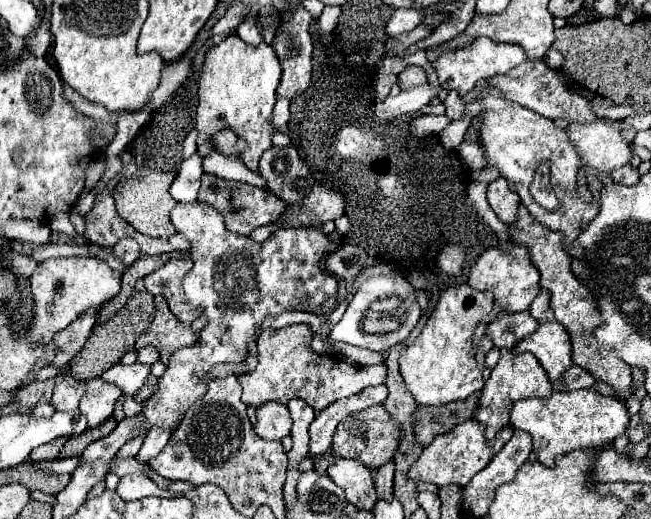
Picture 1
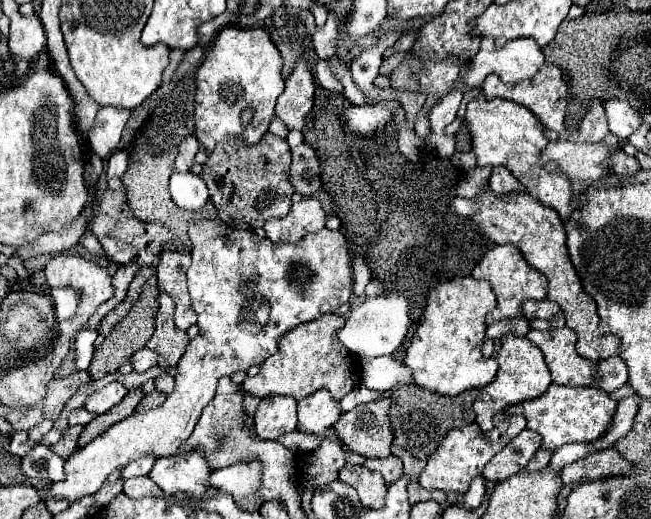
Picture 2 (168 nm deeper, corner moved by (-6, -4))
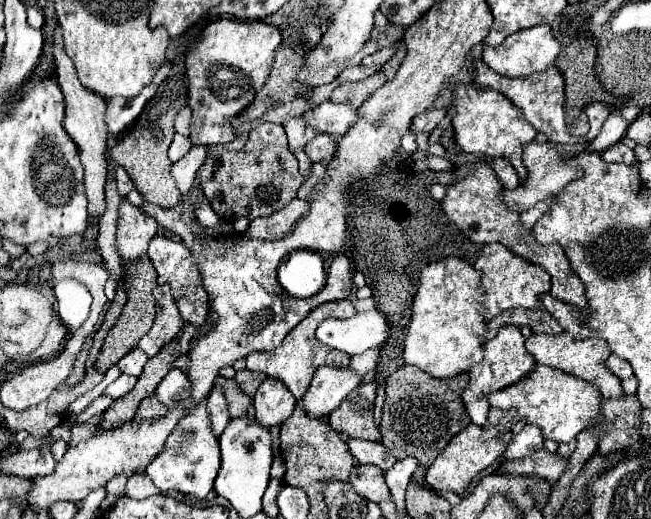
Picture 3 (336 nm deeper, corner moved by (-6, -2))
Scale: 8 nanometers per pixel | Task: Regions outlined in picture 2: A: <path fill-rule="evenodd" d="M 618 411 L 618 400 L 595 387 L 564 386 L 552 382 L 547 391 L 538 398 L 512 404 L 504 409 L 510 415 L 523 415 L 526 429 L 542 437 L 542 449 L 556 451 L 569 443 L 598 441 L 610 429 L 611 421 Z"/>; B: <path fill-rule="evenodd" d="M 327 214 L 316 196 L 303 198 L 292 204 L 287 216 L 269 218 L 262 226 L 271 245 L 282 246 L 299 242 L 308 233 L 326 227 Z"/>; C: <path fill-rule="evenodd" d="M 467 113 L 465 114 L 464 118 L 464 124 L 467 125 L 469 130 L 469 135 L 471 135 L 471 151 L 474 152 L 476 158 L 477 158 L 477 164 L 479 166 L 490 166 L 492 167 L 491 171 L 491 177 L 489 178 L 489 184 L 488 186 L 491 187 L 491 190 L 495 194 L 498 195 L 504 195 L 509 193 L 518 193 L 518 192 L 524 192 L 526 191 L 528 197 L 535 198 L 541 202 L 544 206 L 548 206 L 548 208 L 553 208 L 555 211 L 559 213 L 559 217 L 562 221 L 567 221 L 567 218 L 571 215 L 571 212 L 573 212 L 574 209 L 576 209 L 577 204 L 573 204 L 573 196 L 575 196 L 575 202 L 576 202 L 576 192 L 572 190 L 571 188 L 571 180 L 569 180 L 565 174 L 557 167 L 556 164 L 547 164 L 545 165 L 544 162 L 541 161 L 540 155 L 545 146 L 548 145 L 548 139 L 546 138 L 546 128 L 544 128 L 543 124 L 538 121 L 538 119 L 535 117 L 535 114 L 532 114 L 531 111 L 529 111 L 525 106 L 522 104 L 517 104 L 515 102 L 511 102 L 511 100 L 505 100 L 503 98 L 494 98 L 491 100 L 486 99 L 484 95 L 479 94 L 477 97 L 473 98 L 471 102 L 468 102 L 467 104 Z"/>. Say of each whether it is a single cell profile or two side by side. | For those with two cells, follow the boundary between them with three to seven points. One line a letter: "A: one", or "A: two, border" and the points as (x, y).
A: one
B: one
C: two, border (492, 167), (495, 165), (505, 166), (522, 185), (524, 190)

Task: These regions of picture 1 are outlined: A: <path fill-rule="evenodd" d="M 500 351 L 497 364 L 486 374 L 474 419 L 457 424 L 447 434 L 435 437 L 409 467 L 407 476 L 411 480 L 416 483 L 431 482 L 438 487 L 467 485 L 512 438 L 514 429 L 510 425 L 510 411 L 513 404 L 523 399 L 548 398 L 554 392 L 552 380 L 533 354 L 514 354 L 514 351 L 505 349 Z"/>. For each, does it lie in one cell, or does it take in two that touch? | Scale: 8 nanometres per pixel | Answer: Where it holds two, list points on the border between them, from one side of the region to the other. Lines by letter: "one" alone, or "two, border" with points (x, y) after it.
A: two, border (474, 419), (483, 424), (483, 434), (488, 439), (493, 437), (503, 427), (510, 425)

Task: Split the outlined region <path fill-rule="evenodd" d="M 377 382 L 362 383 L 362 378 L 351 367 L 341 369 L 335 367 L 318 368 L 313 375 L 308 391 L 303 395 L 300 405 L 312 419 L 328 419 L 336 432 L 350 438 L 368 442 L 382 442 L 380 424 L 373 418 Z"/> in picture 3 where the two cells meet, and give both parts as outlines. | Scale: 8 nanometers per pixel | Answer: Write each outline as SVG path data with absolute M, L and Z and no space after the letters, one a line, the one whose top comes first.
M351 367L318 368L300 405L312 419L328 419L331 412L340 408L347 395L362 384L362 378Z
M377 382L359 384L352 390L340 408L331 412L328 422L336 432L368 442L382 442L380 424L373 418Z

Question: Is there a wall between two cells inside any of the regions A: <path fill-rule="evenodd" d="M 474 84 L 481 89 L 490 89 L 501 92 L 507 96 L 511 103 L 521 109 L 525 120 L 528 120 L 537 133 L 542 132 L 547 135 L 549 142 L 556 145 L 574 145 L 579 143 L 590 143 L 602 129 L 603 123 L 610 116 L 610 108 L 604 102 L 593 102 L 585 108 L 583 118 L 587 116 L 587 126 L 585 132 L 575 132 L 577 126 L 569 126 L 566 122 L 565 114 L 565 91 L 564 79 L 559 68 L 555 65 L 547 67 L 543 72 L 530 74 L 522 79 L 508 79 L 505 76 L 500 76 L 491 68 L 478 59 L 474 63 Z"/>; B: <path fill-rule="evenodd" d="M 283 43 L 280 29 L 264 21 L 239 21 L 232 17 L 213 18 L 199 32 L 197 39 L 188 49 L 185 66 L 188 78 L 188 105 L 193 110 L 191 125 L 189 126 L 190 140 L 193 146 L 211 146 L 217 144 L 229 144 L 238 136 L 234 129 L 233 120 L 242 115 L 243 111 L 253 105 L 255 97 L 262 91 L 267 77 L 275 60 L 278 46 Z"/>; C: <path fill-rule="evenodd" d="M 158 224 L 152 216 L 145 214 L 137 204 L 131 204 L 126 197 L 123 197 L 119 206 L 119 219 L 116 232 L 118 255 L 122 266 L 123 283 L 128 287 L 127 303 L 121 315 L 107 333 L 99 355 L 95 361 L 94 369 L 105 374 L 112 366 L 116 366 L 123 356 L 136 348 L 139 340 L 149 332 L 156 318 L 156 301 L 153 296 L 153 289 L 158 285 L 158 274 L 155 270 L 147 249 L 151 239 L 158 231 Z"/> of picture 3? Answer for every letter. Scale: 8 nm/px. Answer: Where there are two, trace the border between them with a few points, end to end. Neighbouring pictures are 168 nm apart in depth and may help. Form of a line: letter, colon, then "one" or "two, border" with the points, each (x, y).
A: one
B: one
C: two, border (146, 255), (143, 254), (126, 270), (124, 278)

